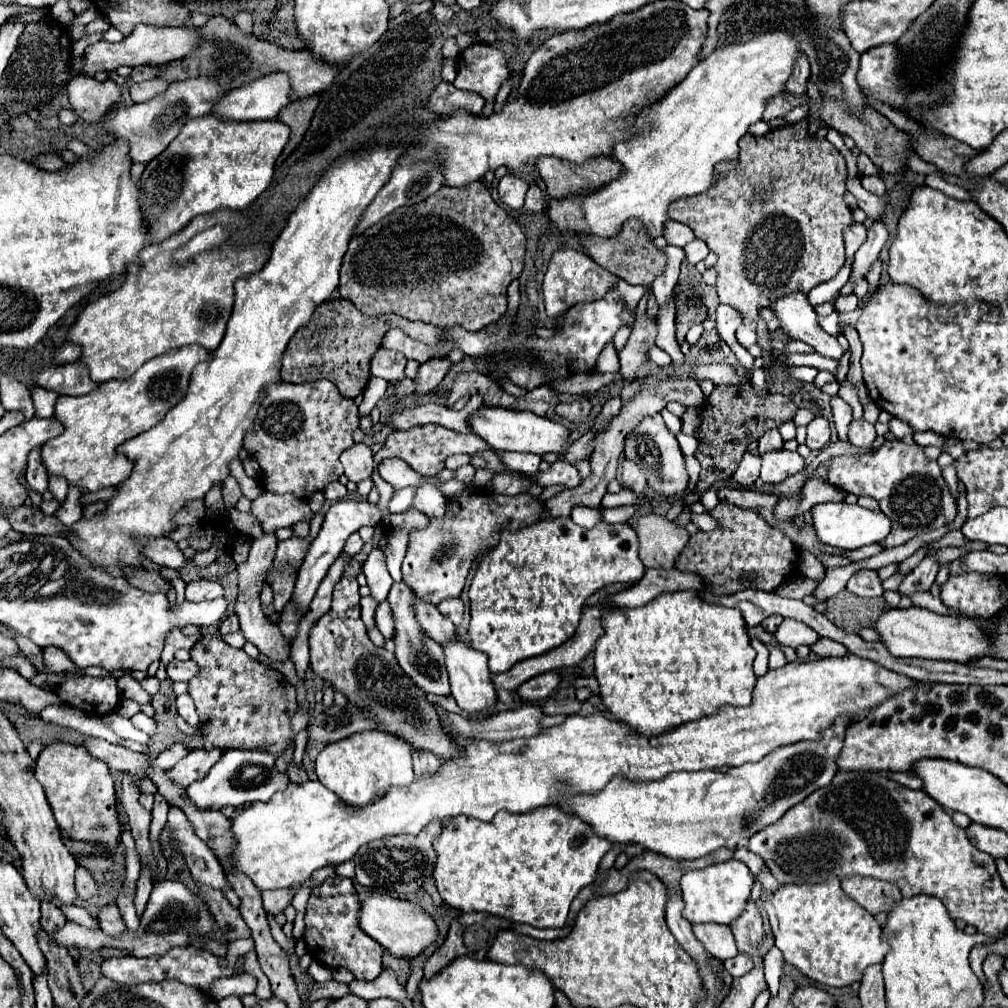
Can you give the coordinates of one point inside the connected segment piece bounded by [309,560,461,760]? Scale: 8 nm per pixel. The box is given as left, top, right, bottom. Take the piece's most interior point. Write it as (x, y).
(341, 653)

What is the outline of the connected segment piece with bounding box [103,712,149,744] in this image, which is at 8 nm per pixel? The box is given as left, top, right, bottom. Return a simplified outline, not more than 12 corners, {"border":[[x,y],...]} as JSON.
{"border":[[107,714],[105,720],[121,738],[141,744],[149,742],[145,732],[131,720]]}

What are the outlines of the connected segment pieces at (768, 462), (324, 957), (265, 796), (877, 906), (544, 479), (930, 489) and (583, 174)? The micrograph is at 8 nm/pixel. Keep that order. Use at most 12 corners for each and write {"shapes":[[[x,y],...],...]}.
{"shapes":[[[789,450],[763,454],[761,480],[783,482],[805,468]],[[349,878],[315,886],[305,912],[313,960],[357,980],[381,974],[383,946],[357,930]],[[227,750],[187,788],[197,806],[267,802],[289,784],[267,750]],[[843,878],[841,888],[869,914],[901,898],[875,878]],[[563,454],[547,472],[535,472],[541,486],[581,484],[577,468],[565,462]],[[921,446],[837,456],[827,480],[873,496],[893,548],[957,516]],[[541,156],[537,170],[551,198],[611,182],[621,164],[607,156],[583,164]]]}

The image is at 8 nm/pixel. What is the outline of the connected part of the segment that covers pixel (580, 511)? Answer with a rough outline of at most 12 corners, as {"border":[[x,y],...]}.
{"border":[[577,506],[573,522],[591,529],[601,520],[601,508]]}

